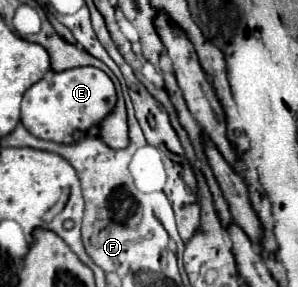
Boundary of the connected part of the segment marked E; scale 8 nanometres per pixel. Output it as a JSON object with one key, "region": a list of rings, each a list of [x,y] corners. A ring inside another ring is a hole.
{"region":[[[80,66],[64,72],[50,70],[30,86],[22,98],[22,124],[36,138],[50,142],[76,142],[80,134],[98,126],[116,106],[116,88],[106,72],[94,66]]]}

